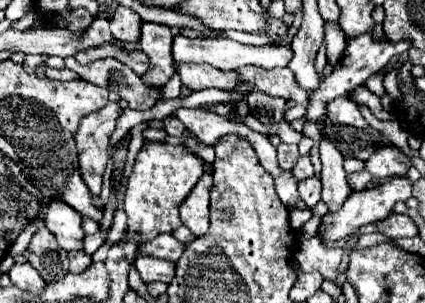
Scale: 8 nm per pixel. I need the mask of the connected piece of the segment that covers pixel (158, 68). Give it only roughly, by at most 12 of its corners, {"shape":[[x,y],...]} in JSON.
{"shape":[[143,22],[141,50],[149,70],[141,80],[161,88],[175,74],[173,34]]}

